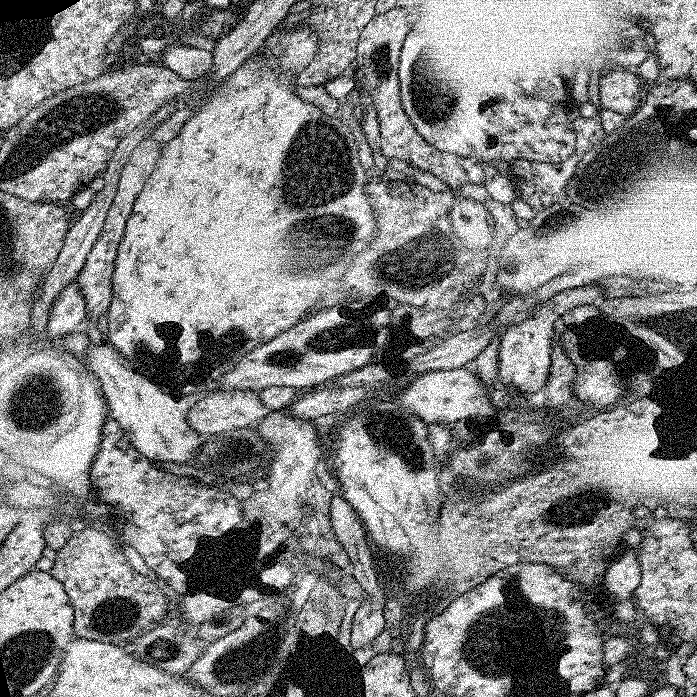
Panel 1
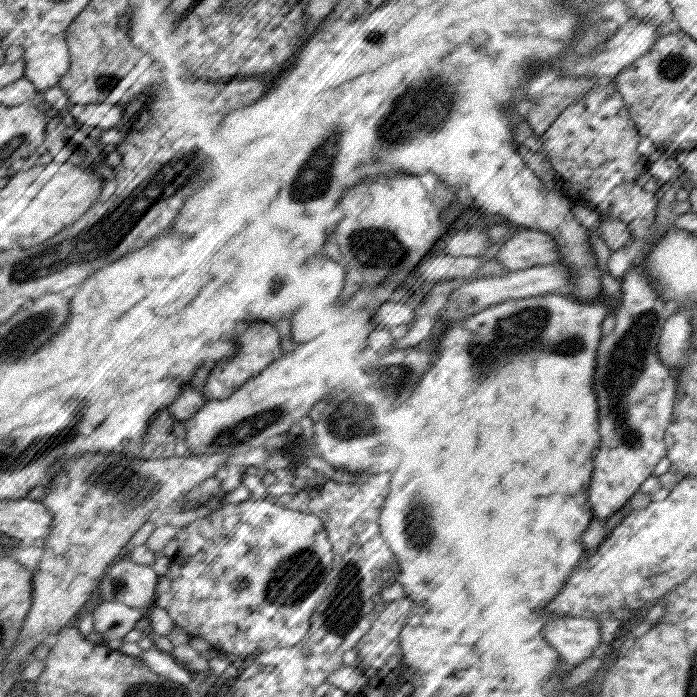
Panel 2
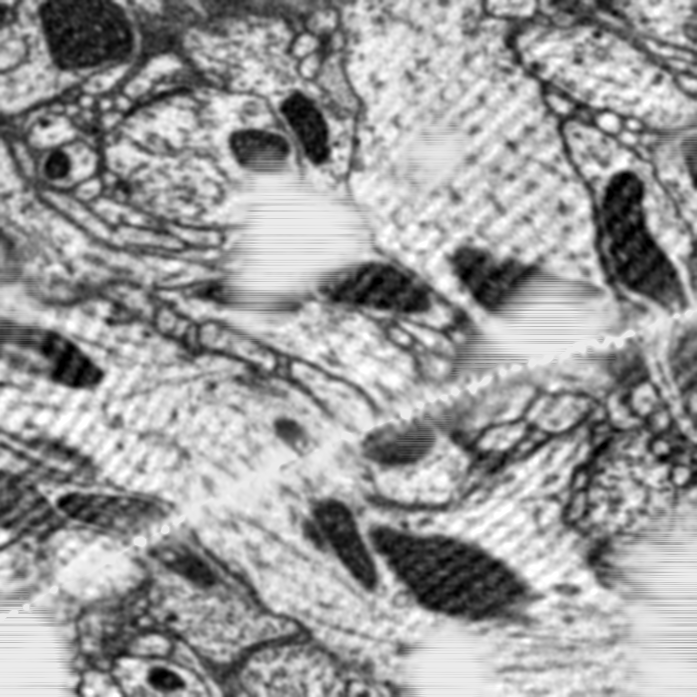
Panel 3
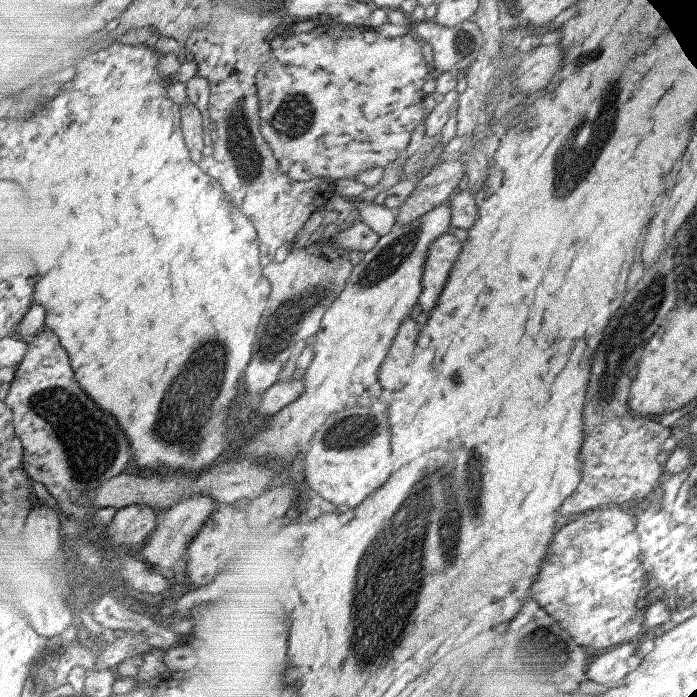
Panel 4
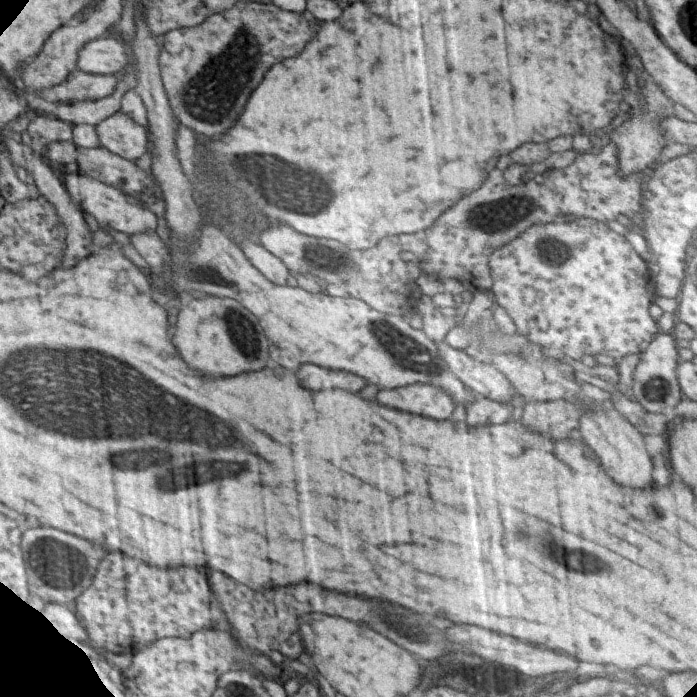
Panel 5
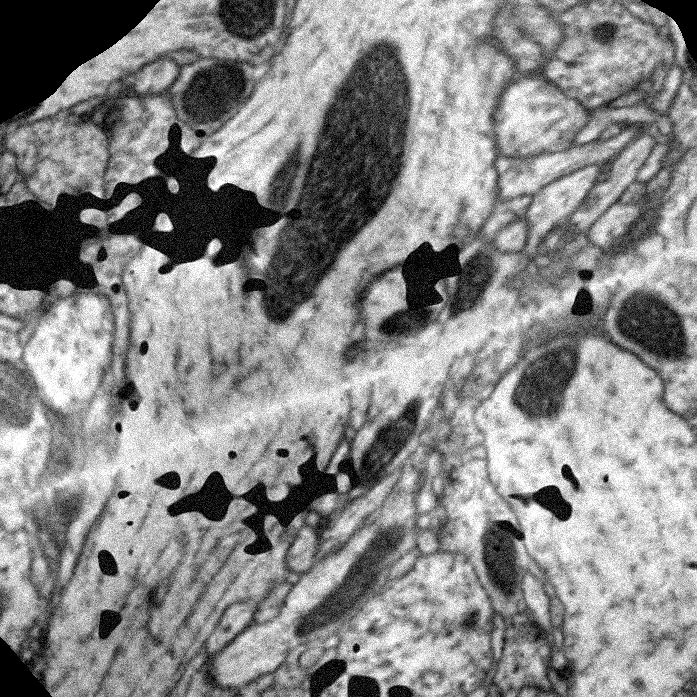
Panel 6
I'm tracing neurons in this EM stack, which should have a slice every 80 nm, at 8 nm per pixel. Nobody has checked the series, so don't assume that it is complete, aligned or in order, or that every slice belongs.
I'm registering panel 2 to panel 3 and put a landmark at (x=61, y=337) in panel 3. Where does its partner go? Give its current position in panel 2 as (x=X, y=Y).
(x=79, y=435)

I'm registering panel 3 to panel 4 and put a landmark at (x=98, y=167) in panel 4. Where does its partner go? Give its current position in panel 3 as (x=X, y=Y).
(x=421, y=33)

